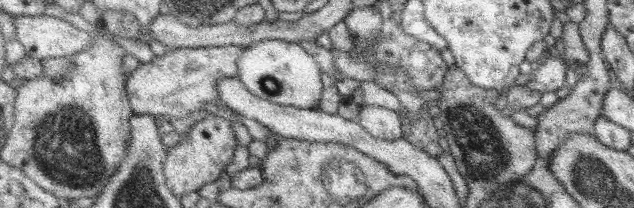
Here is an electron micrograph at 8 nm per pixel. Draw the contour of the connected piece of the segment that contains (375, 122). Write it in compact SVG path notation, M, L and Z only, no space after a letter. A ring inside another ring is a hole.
M367 105L367 107L362 107L358 120L367 131L371 132L371 135L379 139L395 141L405 138L401 114L393 109Z

